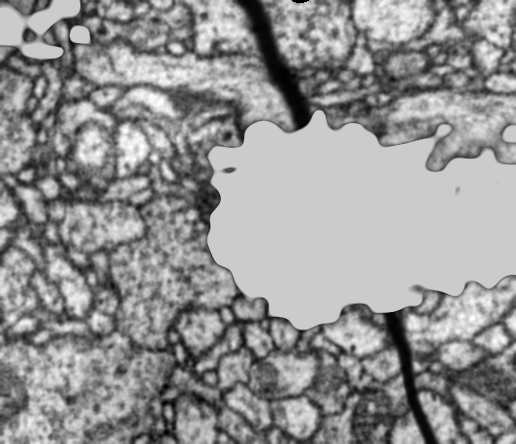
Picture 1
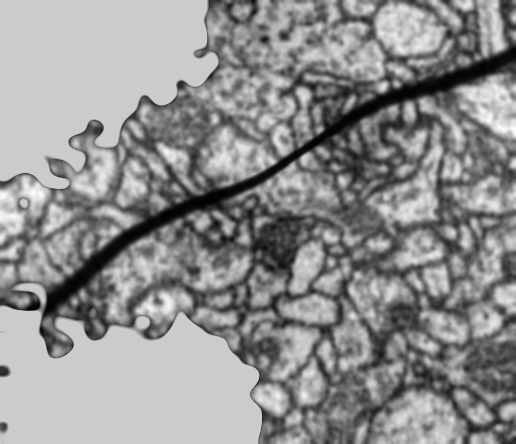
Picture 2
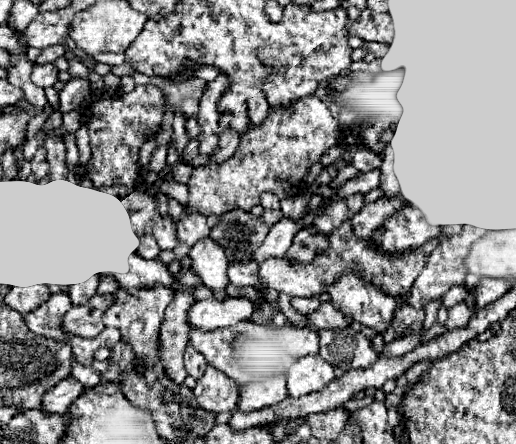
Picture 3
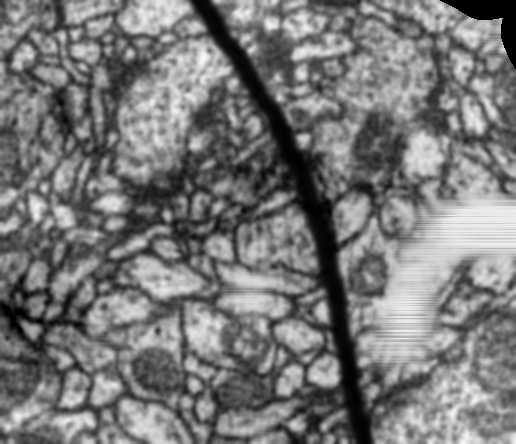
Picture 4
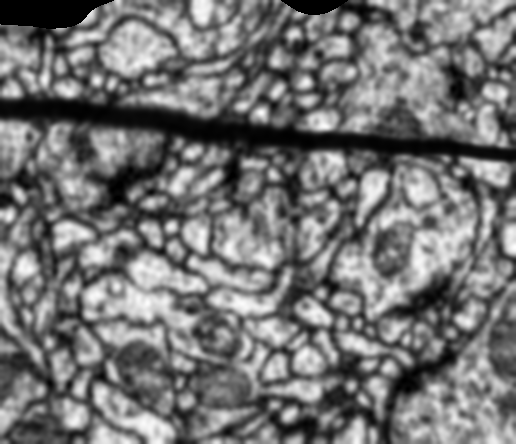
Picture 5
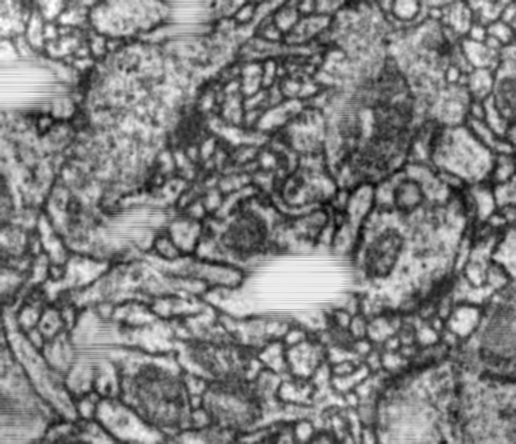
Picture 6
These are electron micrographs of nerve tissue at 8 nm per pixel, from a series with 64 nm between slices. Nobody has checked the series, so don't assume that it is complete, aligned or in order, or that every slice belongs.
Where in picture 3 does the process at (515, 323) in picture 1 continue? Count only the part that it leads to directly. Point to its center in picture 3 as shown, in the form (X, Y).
(26, 297)

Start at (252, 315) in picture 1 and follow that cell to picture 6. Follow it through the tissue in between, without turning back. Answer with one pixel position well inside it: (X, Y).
(312, 318)

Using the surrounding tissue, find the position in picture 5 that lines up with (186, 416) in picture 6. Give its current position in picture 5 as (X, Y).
(173, 395)

